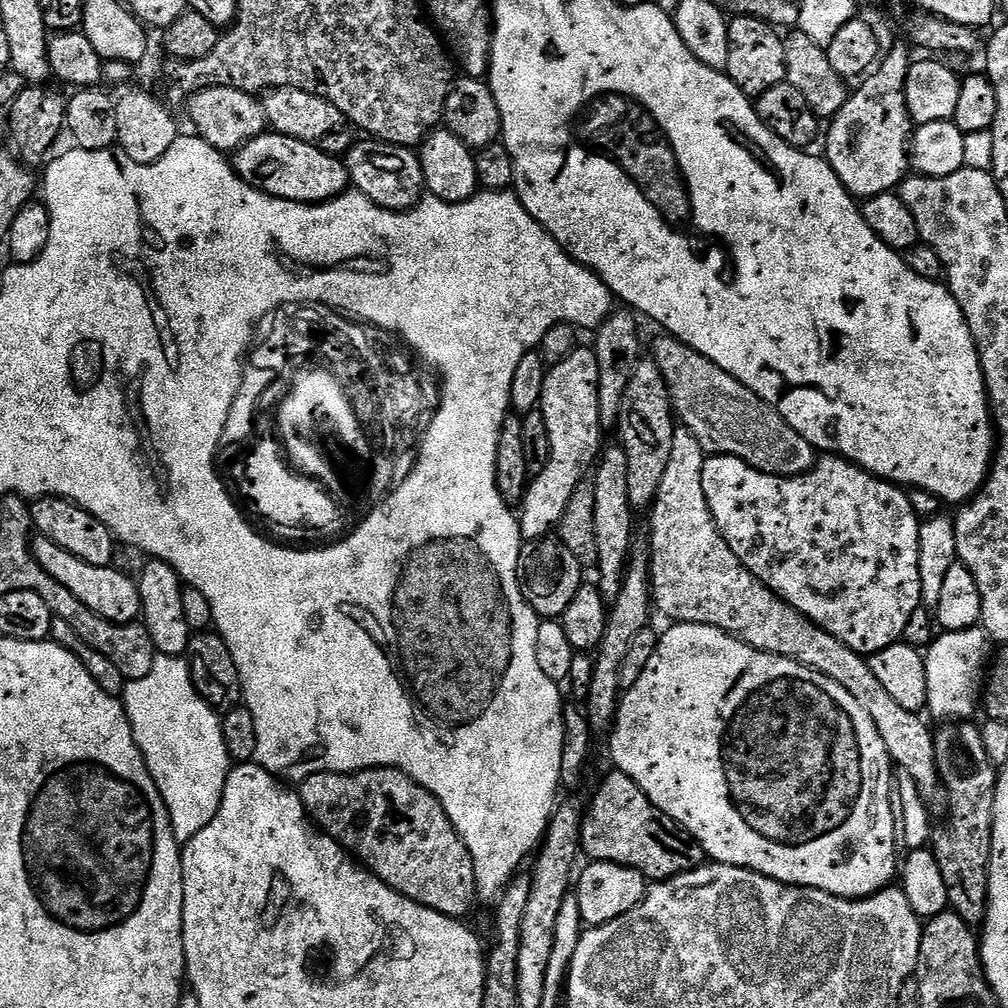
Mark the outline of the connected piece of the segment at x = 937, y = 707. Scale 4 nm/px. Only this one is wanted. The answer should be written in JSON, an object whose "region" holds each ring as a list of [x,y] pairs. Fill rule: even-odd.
{"region":[[[983,627],[967,628],[957,632],[941,631],[933,639],[926,649],[924,665],[926,666],[926,690],[928,691],[927,711],[933,712],[940,720],[948,720],[951,716],[964,716],[960,718],[972,718],[978,712],[978,701],[982,696],[982,685],[986,680],[986,669],[990,664],[990,652],[988,656],[988,644],[990,637]]]}

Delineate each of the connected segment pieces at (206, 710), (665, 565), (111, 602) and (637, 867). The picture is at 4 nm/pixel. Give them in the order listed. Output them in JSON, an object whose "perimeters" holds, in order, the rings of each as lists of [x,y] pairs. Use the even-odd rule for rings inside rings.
{"perimeters":[[[[157,655],[154,666],[146,678],[127,681],[122,693],[124,712],[132,727],[136,745],[142,750],[146,766],[158,786],[164,799],[166,810],[170,814],[170,822],[177,840],[187,842],[201,832],[218,814],[224,787],[228,781],[230,759],[226,742],[220,734],[212,732],[184,732],[187,728],[221,727],[221,717],[217,709],[198,694],[192,681],[192,672],[188,668],[187,659],[179,656]]],[[[683,426],[677,427],[674,446],[670,446],[666,475],[650,509],[650,583],[655,611],[678,624],[721,628],[759,652],[790,658],[810,671],[838,682],[838,686],[842,686],[842,690],[851,694],[854,702],[870,714],[874,726],[878,726],[878,734],[882,734],[882,742],[886,742],[893,765],[916,783],[925,805],[932,806],[942,796],[933,729],[928,729],[917,713],[902,710],[902,706],[882,690],[882,684],[874,678],[868,660],[861,653],[850,650],[838,642],[838,638],[826,634],[826,630],[775,596],[763,582],[754,578],[754,574],[750,574],[750,570],[746,570],[746,566],[742,566],[734,550],[726,546],[722,534],[716,529],[714,514],[710,514],[710,502],[706,502],[706,493],[702,490],[705,459],[706,453],[698,438]]],[[[43,538],[32,540],[32,555],[35,556],[38,566],[42,566],[46,574],[50,574],[50,578],[66,586],[66,590],[70,590],[70,594],[74,594],[78,602],[86,602],[88,609],[103,620],[112,624],[134,624],[141,619],[139,583],[133,577],[131,580],[126,573],[119,572],[119,567],[90,566],[90,562],[82,562],[82,558]]],[[[619,770],[612,773],[600,784],[592,805],[584,812],[584,824],[580,827],[580,847],[585,857],[592,862],[614,864],[627,868],[652,882],[665,882],[684,872],[693,872],[696,868],[703,868],[706,863],[704,848],[696,843],[680,825],[669,818],[665,812],[658,810],[650,798],[639,788],[630,777]]]]}

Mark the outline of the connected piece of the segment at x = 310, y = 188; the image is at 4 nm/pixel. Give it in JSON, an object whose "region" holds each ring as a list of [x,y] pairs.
{"region":[[[265,130],[261,136],[236,149],[234,167],[237,174],[259,192],[299,204],[325,204],[350,188],[348,166],[341,157],[331,156],[321,152],[317,145],[271,130]]]}

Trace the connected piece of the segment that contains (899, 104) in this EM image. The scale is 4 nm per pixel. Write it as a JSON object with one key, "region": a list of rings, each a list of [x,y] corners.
{"region":[[[892,48],[886,56],[887,52],[875,71],[863,77],[864,85],[849,95],[840,113],[827,125],[827,162],[854,198],[891,192],[910,172],[910,141],[914,131],[906,106],[910,57],[904,48]]]}

